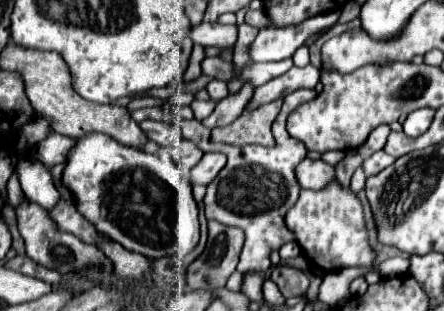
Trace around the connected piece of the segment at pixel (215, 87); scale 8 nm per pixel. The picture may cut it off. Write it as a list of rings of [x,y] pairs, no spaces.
[[[212,80],[212,82],[206,86],[206,90],[208,90],[210,98],[214,98],[214,100],[222,100],[222,98],[228,96],[228,86],[226,86],[222,80]]]

